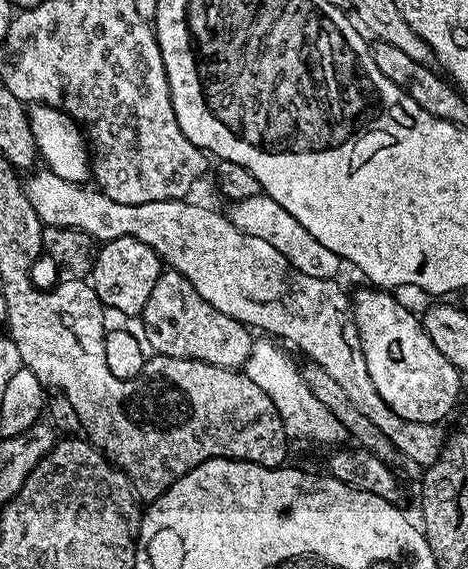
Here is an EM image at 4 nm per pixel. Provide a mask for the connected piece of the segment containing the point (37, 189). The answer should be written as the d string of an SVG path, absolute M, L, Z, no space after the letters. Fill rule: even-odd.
M46 168L36 169L35 172L31 179L26 179L25 189L29 204L44 226L64 226L80 230L100 243L129 236L141 240L141 244L149 244L149 248L153 248L153 252L157 252L170 269L181 272L181 276L185 276L185 280L189 280L189 284L193 284L193 288L197 288L197 292L201 292L201 296L209 300L209 304L213 304L217 312L225 312L225 316L248 328L256 331L259 329L264 335L274 336L284 343L292 342L306 355L306 359L325 368L325 372L329 372L329 376L337 380L337 385L345 392L345 396L349 396L349 400L357 404L361 416L369 416L369 420L377 424L377 428L391 441L398 453L400 450L409 461L416 462L419 468L430 466L438 458L445 441L445 434L439 431L440 427L429 422L410 422L397 416L397 412L393 412L393 408L389 408L389 404L381 400L381 392L373 388L373 380L369 380L369 368L365 368L363 341L359 338L359 329L355 327L352 299L338 286L335 278L305 276L305 272L291 266L289 260L285 260L285 256L277 252L277 248L273 248L273 244L261 240L261 236L249 236L241 232L231 223L226 213L218 214L207 206L194 206L191 200L117 204L117 200L109 200L109 196L105 196L98 188L86 190L86 185L61 180L61 176Z

